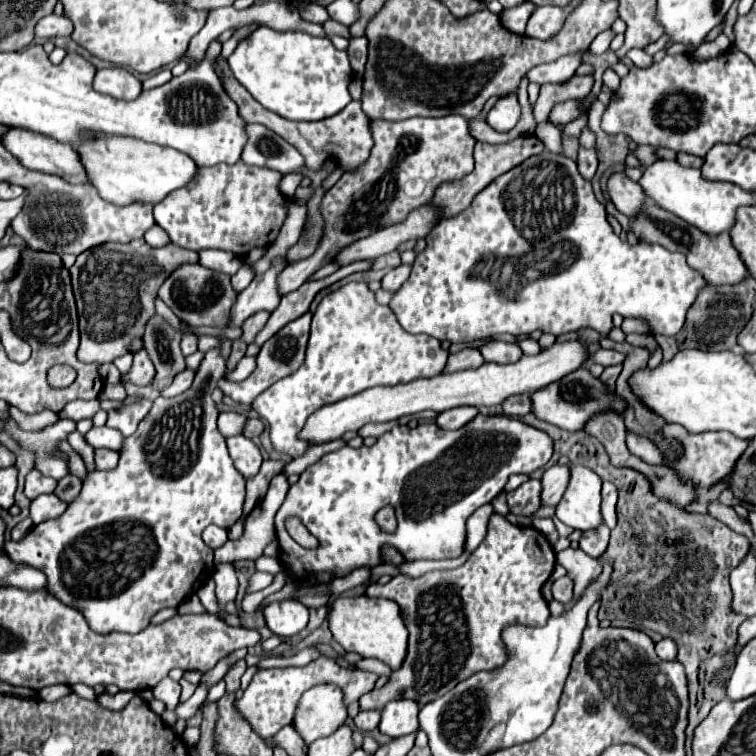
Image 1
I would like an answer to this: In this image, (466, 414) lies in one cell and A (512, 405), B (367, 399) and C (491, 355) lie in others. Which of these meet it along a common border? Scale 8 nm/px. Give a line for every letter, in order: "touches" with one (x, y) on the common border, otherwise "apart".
A: apart
B: touches (458, 407)
C: apart

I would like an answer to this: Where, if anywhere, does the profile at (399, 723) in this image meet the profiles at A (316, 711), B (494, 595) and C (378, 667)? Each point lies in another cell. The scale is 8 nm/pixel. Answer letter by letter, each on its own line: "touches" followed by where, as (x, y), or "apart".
A: apart
B: touches (400, 699)
C: apart

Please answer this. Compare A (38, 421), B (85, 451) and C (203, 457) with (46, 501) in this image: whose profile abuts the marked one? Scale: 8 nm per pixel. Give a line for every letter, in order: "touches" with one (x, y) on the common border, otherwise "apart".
A: apart
B: apart
C: touches (54, 517)

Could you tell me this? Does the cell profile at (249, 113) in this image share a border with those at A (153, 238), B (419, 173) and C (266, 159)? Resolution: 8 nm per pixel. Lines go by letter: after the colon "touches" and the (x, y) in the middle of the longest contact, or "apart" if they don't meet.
A: apart
B: touches (369, 152)
C: touches (281, 137)

